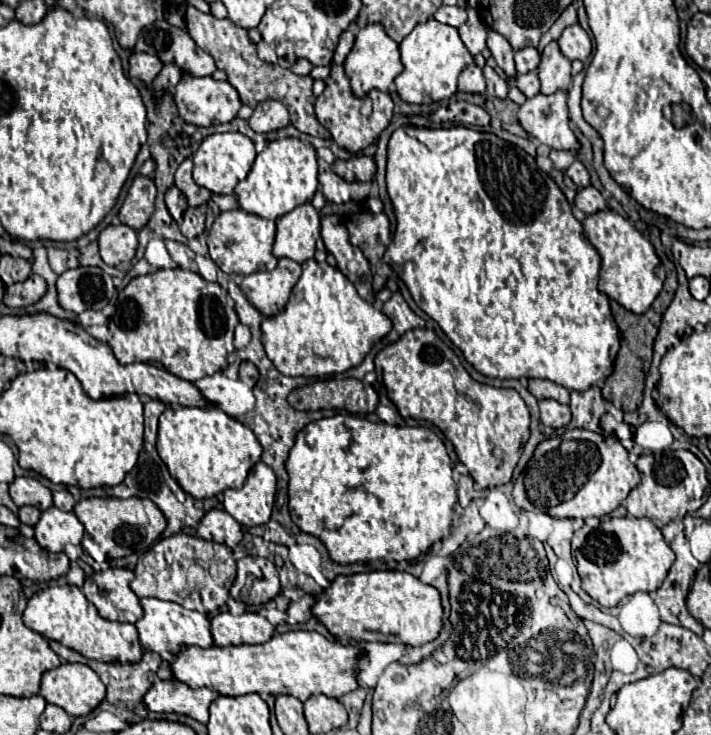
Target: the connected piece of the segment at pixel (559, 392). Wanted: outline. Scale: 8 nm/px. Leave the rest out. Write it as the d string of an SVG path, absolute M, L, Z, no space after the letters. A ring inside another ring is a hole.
M530 379L528 381L528 391L536 397L536 399L556 399L558 403L568 403L570 401L570 393L548 379Z

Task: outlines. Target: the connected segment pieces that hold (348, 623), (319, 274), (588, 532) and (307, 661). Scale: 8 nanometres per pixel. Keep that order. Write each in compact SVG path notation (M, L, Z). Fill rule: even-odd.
M370 571L336 577L330 587L316 597L312 613L338 639L354 639L358 643L404 643L416 647L440 635L444 609L438 589L422 583L418 577L402 571Z
M310 259L302 263L302 277L294 285L286 309L262 321L262 343L282 375L326 377L360 365L390 329L392 321L372 303L362 301L342 271Z
M636 517L608 519L594 529L588 525L580 527L572 539L572 555L574 555L576 565L578 565L582 589L592 599L596 599L602 607L616 607L622 597L638 593L638 591L646 591L646 593L656 591L662 585L662 581L666 579L666 575L674 563L674 551L664 541L660 529L646 517L642 517L642 519L636 519Z
M316 631L276 633L268 643L230 645L230 647L186 647L172 661L174 679L190 687L210 687L220 695L292 695L306 701L312 695L338 699L358 689L358 661L362 649L330 641Z

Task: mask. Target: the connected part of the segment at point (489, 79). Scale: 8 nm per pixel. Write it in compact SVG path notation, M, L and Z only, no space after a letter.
M488 65L482 71L484 71L484 77L486 77L486 93L488 93L488 97L506 99L506 95L508 95L508 83L506 83L506 79L498 77L496 71L492 67L488 67Z

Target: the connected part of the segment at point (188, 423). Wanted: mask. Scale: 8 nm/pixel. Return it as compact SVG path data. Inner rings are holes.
M176 407L160 415L156 449L170 475L194 499L208 499L224 489L240 489L248 471L260 461L262 445L246 425L228 417L220 407Z

